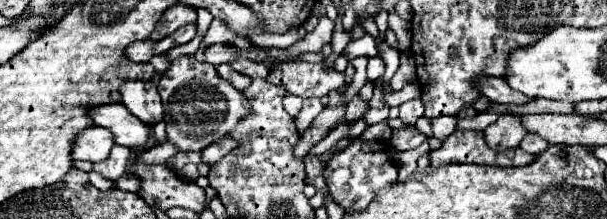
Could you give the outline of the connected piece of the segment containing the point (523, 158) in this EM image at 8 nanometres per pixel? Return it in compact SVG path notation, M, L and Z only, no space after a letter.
M517 147L517 149L513 149L511 165L515 165L515 167L523 167L523 165L529 165L533 159L535 159L535 155L529 155L529 153L525 153L521 147Z

